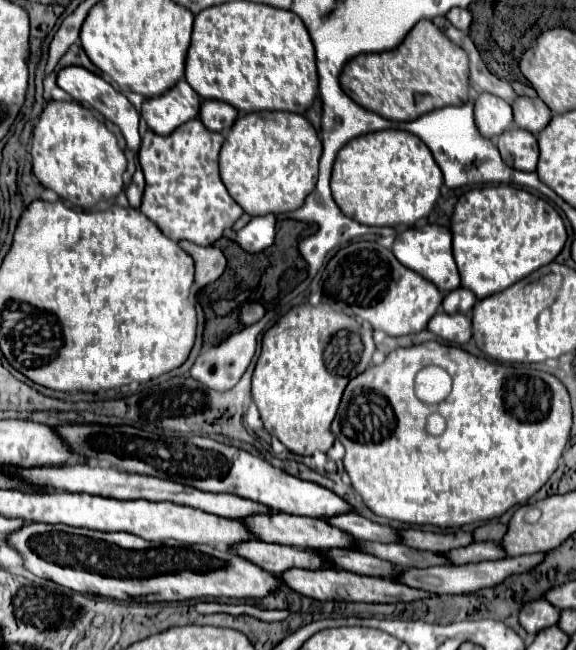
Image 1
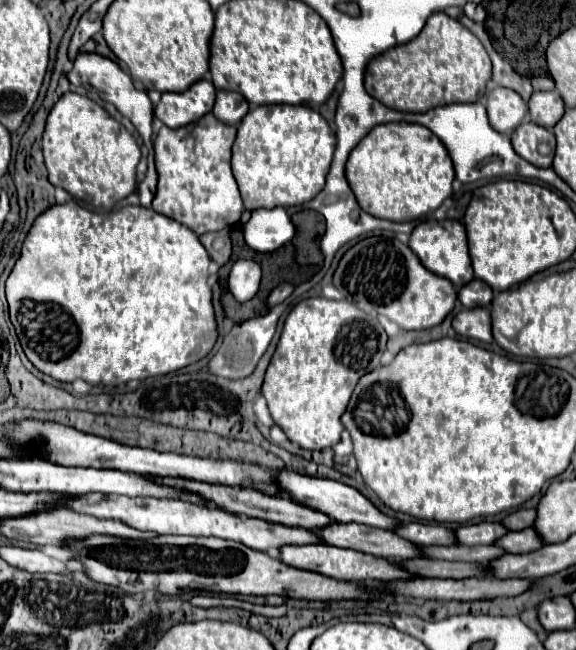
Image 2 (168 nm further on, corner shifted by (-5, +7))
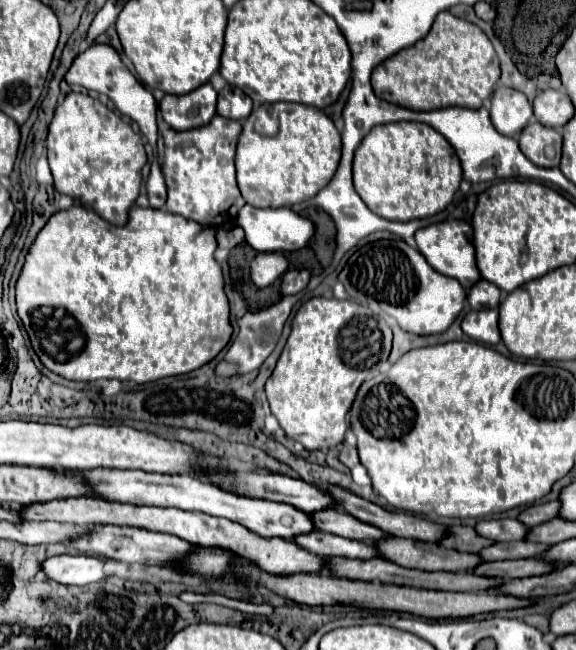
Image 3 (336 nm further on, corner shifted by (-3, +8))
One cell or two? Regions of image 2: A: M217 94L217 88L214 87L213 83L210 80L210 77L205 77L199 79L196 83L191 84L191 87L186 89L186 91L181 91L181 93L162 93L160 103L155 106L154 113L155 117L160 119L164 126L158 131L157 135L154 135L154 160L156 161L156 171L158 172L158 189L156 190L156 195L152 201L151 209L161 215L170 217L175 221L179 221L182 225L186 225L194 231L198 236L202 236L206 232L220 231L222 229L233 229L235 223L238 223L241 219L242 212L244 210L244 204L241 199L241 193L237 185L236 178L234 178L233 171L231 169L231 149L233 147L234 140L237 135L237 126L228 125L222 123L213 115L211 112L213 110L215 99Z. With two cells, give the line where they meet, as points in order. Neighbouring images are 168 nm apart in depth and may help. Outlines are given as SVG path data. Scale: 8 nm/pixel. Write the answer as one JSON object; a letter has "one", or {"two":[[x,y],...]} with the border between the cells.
{"A":{"two":[[210,112],[194,122],[189,122],[177,128],[164,125]]}}

